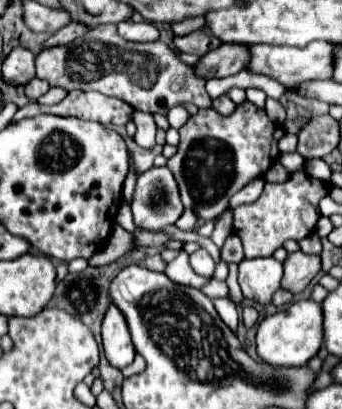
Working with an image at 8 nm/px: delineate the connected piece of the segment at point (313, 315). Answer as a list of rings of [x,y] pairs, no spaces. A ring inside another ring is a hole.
[[[312,299],[294,301],[286,311],[268,315],[258,325],[256,353],[272,367],[306,367],[322,347],[322,309]]]

